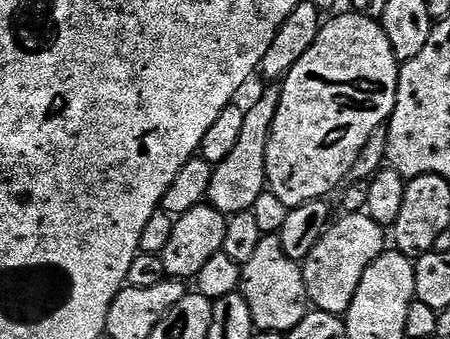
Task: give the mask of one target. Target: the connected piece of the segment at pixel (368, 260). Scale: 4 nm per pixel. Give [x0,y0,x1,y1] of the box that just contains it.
[302,213,386,317]

